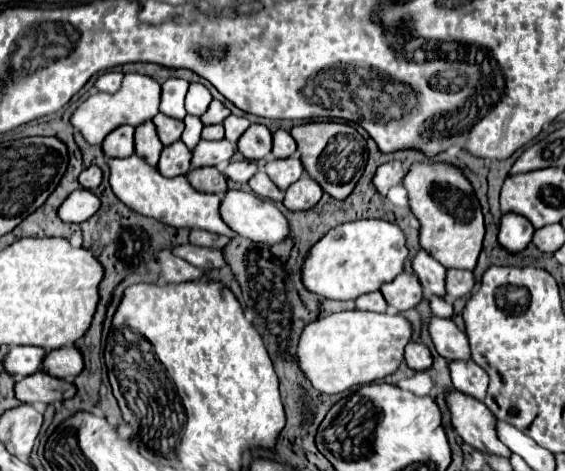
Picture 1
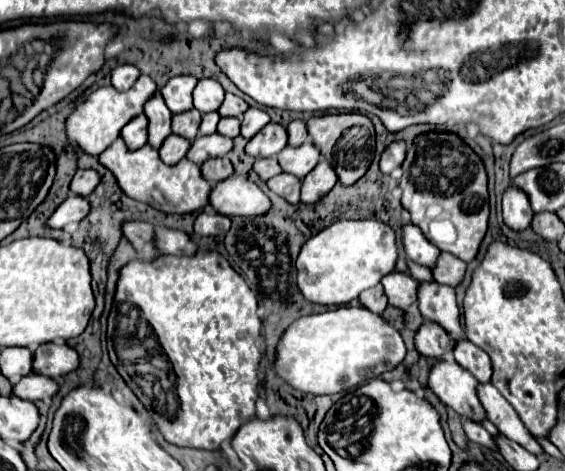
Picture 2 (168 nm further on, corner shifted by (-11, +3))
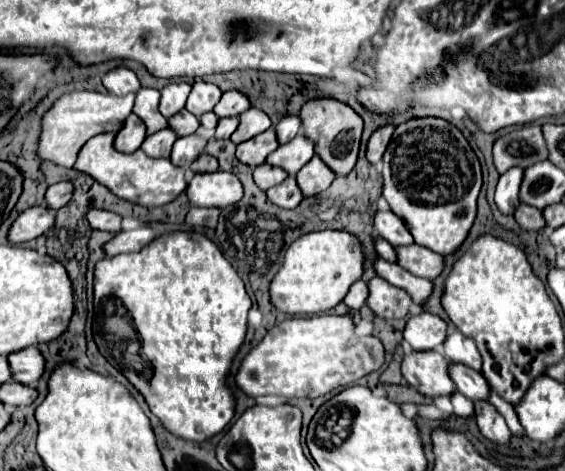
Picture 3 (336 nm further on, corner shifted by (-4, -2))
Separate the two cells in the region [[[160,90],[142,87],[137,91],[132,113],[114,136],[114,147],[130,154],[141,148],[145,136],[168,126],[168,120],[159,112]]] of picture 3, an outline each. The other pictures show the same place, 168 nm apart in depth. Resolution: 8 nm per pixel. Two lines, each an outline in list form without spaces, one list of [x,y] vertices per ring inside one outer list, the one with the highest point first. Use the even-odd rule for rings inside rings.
[[[142,87],[137,91],[132,112],[143,121],[147,135],[168,126],[168,120],[159,112],[160,90]]]
[[[132,112],[123,122],[121,129],[115,134],[114,147],[121,153],[130,154],[141,148],[145,136],[147,136],[145,124]]]

